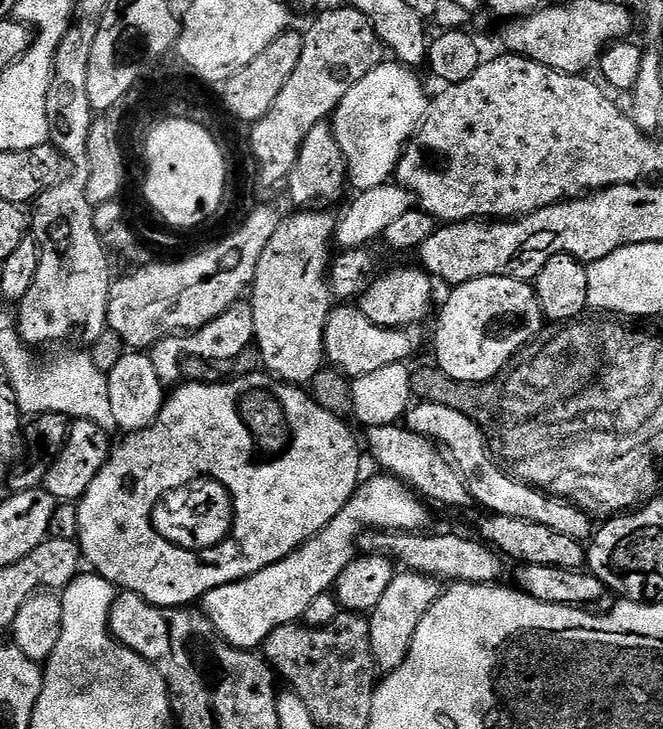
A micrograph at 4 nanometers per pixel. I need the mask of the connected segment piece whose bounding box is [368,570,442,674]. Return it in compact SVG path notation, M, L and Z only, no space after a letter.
M411 570L401 571L396 574L386 592L379 599L376 608L368 616L370 626L370 646L376 659L377 669L387 674L402 666L408 656L414 634L418 630L418 622L430 610L430 606L439 598L442 585L434 576L426 576L423 572Z

